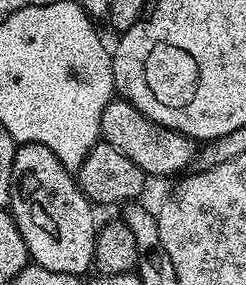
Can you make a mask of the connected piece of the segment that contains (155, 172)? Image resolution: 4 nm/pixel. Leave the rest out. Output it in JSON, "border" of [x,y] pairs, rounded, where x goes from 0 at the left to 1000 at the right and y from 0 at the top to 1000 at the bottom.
{"border":[[[459,347],[431,361],[407,421],[407,477],[419,505],[496,530],[496,544],[512,544],[512,558],[528,558],[528,572],[557,579],[606,625],[711,625],[744,611],[793,568],[805,533],[801,498],[785,484],[626,432],[500,347]]]}

